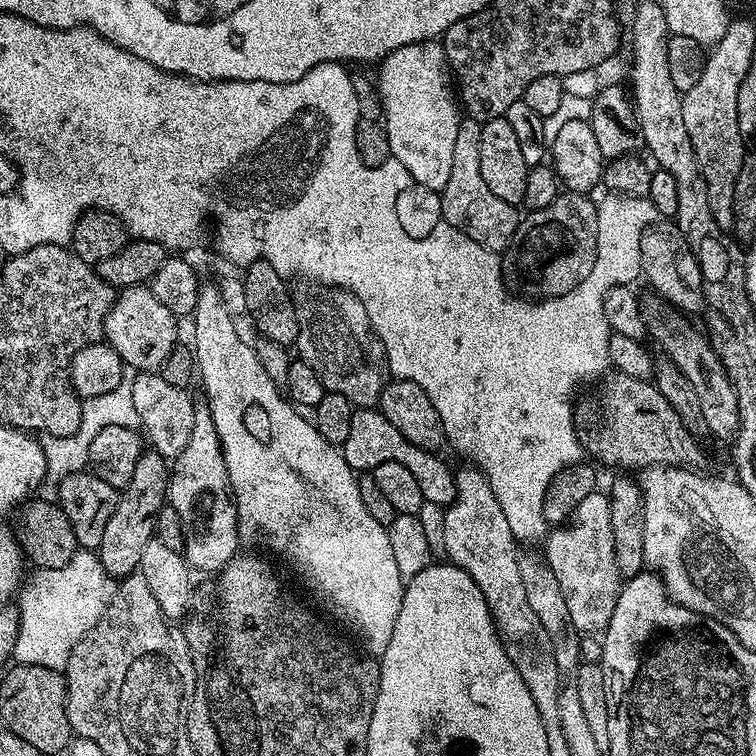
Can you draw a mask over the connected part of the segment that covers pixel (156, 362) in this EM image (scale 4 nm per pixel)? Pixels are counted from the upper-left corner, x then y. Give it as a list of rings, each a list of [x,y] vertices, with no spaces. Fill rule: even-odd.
[[[136,284],[133,288],[119,289],[110,314],[106,314],[103,339],[129,369],[136,368],[137,373],[156,372],[164,365],[172,349],[177,347],[176,324],[176,315],[154,298],[151,287]]]

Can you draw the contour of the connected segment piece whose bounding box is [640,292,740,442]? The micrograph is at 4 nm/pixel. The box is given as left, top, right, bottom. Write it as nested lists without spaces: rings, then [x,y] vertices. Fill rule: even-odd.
[[[648,292],[641,297],[640,309],[647,335],[654,338],[662,348],[661,352],[668,360],[674,362],[686,375],[697,393],[705,429],[718,439],[731,441],[740,428],[740,411],[738,410],[738,394],[734,390],[734,382],[730,382],[721,359],[712,348],[707,337],[700,331],[690,330],[681,313],[665,303],[658,295]]]

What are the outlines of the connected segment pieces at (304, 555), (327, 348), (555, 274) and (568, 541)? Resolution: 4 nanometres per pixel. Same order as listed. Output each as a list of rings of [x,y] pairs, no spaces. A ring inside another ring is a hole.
[[[201,283],[198,306],[191,314],[190,323],[196,335],[194,355],[198,384],[204,387],[204,396],[208,399],[206,407],[214,418],[226,474],[230,474],[239,539],[241,536],[248,544],[261,544],[293,560],[300,567],[305,582],[324,603],[325,610],[349,624],[373,652],[369,652],[373,657],[383,656],[386,646],[390,646],[390,634],[394,634],[394,622],[398,622],[398,610],[402,610],[406,582],[398,574],[398,562],[394,562],[394,546],[390,546],[387,527],[374,522],[362,503],[357,473],[346,462],[343,451],[326,442],[326,438],[318,434],[315,423],[309,417],[307,420],[304,417],[307,415],[286,398],[277,381],[266,374],[262,362],[258,362],[255,347],[240,340],[237,321],[230,310],[226,310],[215,283]]]
[[[308,286],[305,292],[296,292],[294,296],[296,317],[298,318],[298,338],[294,348],[298,350],[299,359],[305,360],[322,378],[325,392],[342,394],[356,408],[376,408],[380,402],[380,395],[390,379],[388,358],[384,354],[380,339],[372,330],[372,323],[368,312],[364,309],[361,300],[350,291],[342,288],[329,288],[327,286]]]
[[[565,191],[550,206],[528,212],[502,253],[504,286],[509,293],[533,302],[570,294],[594,270],[598,246],[597,201],[579,192]]]
[[[597,490],[586,494],[586,498],[578,502],[578,510],[574,510],[570,526],[553,527],[542,544],[542,555],[548,561],[548,568],[554,570],[558,586],[562,586],[566,610],[570,610],[572,625],[580,634],[603,634],[608,631],[622,587],[622,577],[614,562],[610,499],[602,492]]]

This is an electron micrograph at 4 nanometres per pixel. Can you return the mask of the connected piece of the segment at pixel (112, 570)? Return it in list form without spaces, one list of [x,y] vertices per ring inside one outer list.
[[[146,450],[138,458],[138,466],[134,468],[134,478],[130,478],[128,485],[122,489],[122,495],[117,499],[114,506],[114,514],[110,514],[110,522],[106,522],[106,530],[102,530],[102,542],[98,549],[98,559],[109,577],[123,578],[139,569],[142,562],[142,550],[154,539],[156,519],[162,509],[165,508],[168,500],[169,475],[170,464],[169,461],[162,458],[162,454]]]

